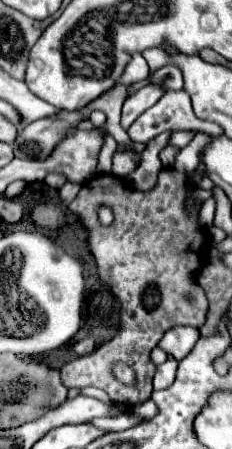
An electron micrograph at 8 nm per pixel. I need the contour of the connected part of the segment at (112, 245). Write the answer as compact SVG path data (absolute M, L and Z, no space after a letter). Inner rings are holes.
M162 169L158 185L146 193L132 189L114 175L96 175L68 205L90 233L96 273L118 297L122 317L122 327L112 341L106 341L94 353L78 357L60 369L62 383L68 389L92 385L106 391L112 401L140 405L152 395L156 367L150 363L150 351L160 337L176 325L204 325L208 301L192 275L202 267L208 239L206 231L202 233L198 225L198 207L192 215L184 211L184 199L190 187L188 177L174 169ZM98 205L108 205L114 211L116 221L110 227L100 225L96 217ZM114 361L124 361L136 371L136 387L124 387L112 377L110 367Z

